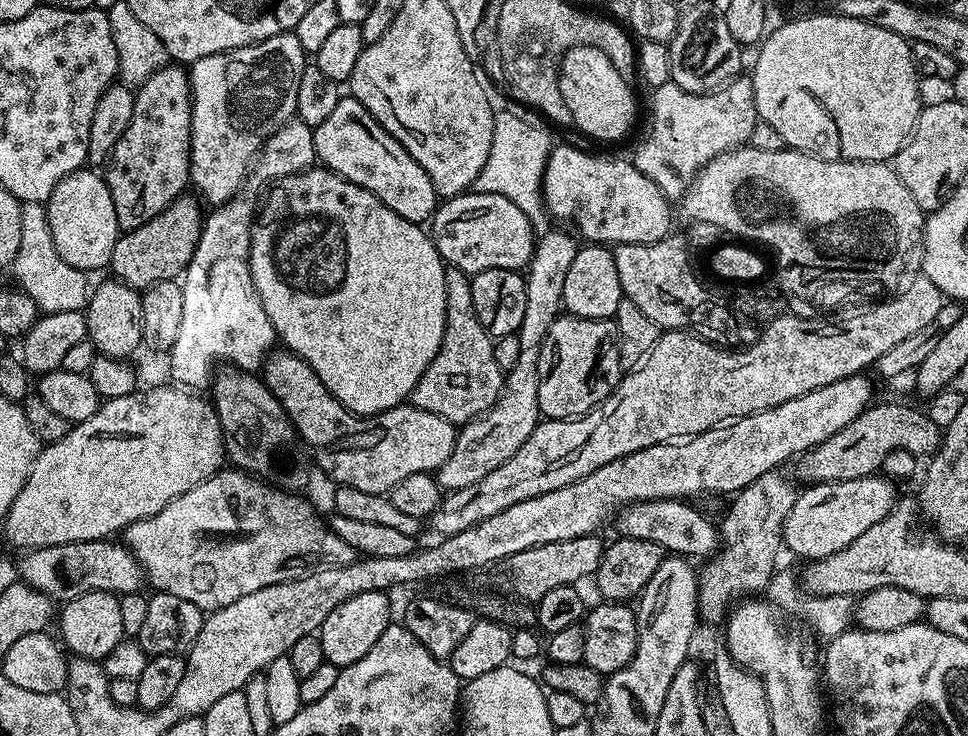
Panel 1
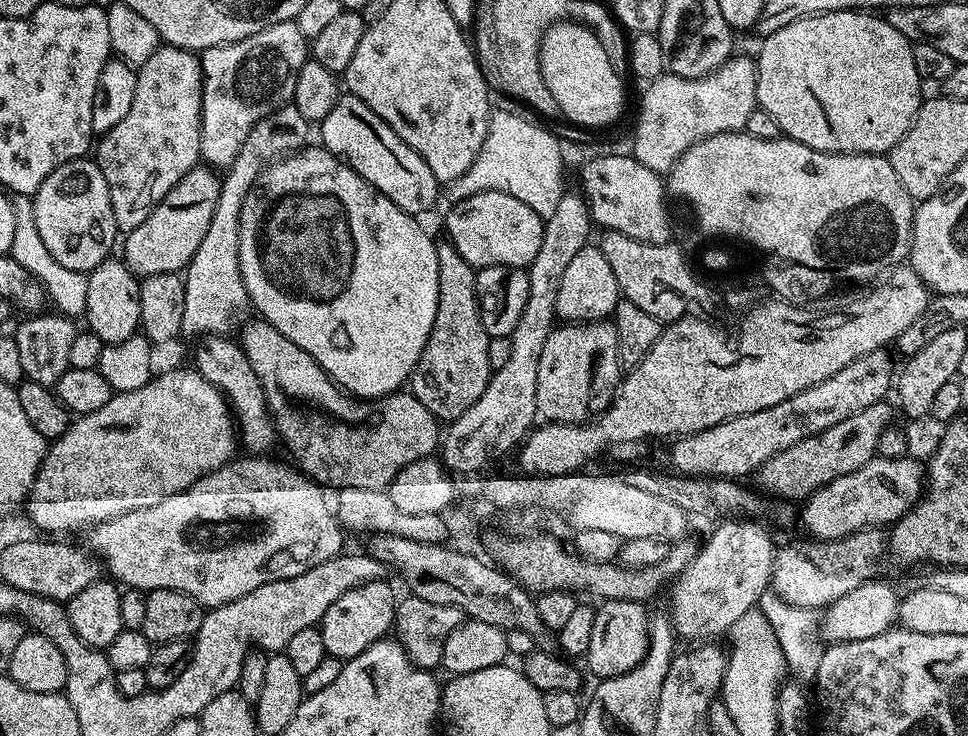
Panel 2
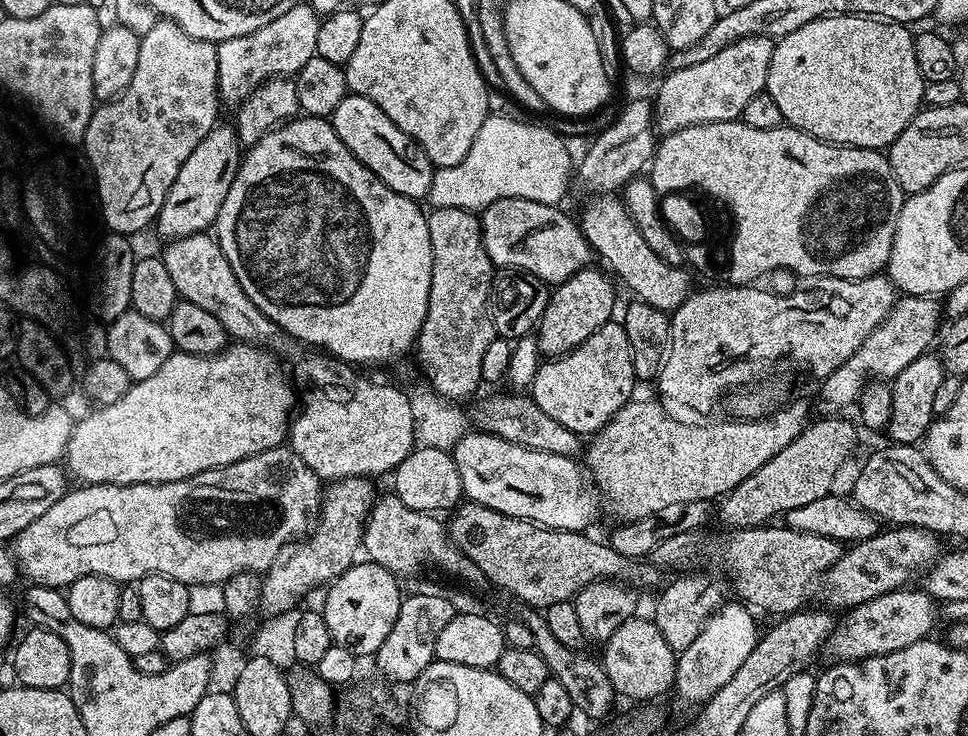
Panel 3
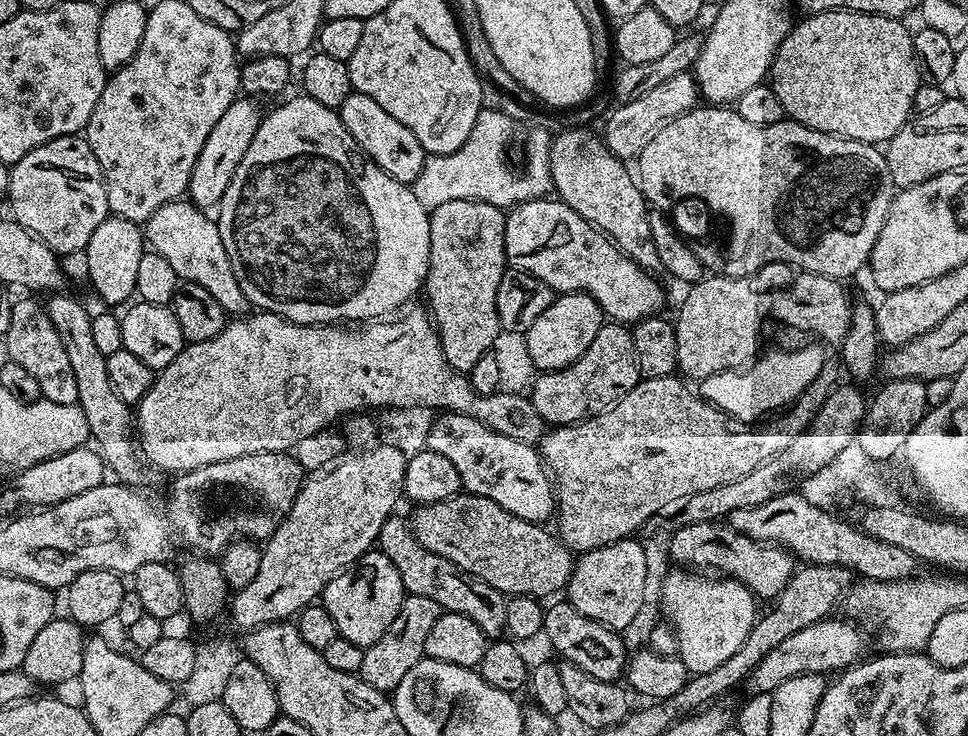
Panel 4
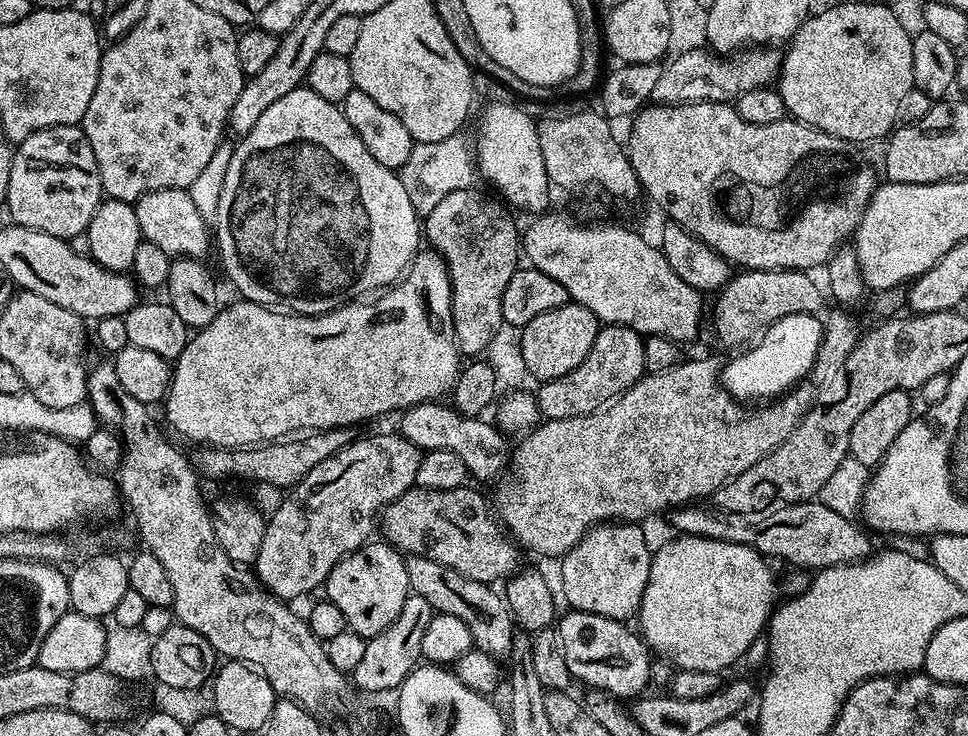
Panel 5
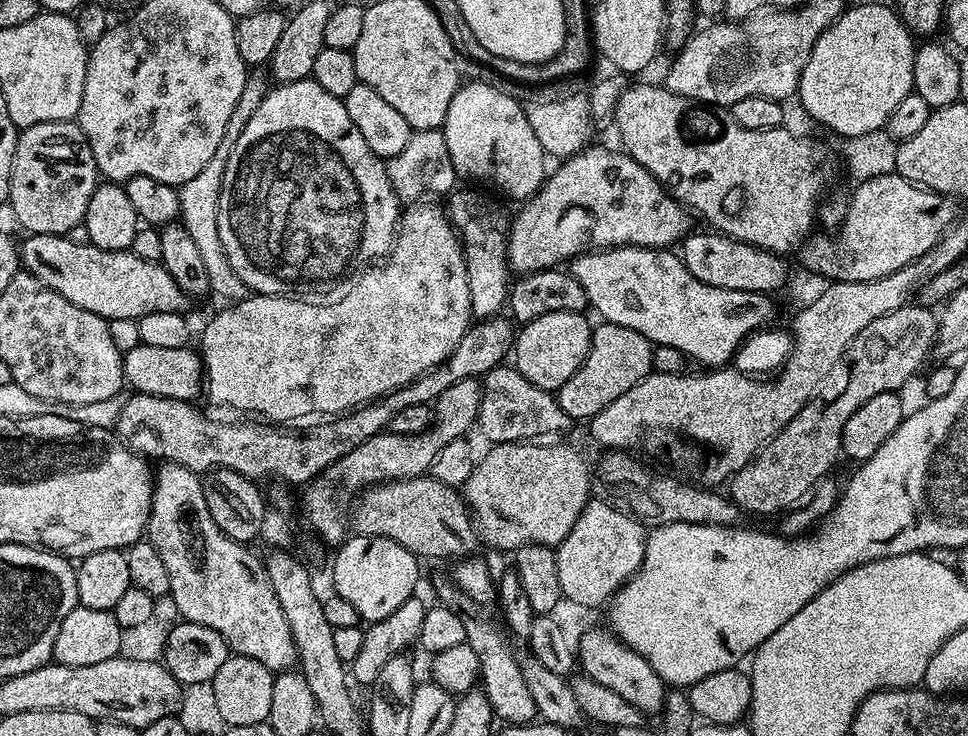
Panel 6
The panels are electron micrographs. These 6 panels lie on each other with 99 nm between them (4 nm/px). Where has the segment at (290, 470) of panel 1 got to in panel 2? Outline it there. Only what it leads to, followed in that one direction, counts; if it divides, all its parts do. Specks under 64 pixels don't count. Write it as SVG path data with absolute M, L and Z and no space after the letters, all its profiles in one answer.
M208 334L205 337L205 340L196 348L195 371L200 372L216 388L224 392L231 402L233 411L239 420L239 427L241 424L243 432L250 436L247 451L252 454L267 453L269 451L267 448L272 444L272 436L274 440L274 428L268 419L264 391L254 370L250 370L250 362L246 354L235 339L227 340L224 334Z

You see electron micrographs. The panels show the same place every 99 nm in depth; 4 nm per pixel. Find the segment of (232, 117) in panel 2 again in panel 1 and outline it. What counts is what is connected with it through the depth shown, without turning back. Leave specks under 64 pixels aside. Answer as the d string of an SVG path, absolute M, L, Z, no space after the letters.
M295 31L283 32L257 44L229 52L198 58L190 65L192 82L192 133L190 134L190 170L188 179L201 201L215 206L224 204L244 185L245 179L264 143L287 120L296 116L298 82L306 66L306 54Z

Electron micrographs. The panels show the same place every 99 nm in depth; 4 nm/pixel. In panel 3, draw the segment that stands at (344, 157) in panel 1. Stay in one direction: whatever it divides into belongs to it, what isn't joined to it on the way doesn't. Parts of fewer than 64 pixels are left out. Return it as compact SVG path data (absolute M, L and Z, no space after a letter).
M344 96L330 119L346 150L350 150L350 154L354 154L354 158L358 158L358 162L362 162L362 166L371 170L379 180L386 182L390 190L417 202L427 197L434 171L432 159L420 149L414 138L398 130L398 126L394 126L394 122L370 102L370 98Z

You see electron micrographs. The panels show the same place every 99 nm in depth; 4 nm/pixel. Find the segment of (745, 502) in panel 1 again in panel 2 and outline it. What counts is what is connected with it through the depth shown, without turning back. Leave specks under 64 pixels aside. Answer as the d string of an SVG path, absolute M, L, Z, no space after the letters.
M746 521L722 523L703 543L694 562L673 581L668 624L679 639L708 638L731 631L734 622L767 593L774 547L765 527Z

